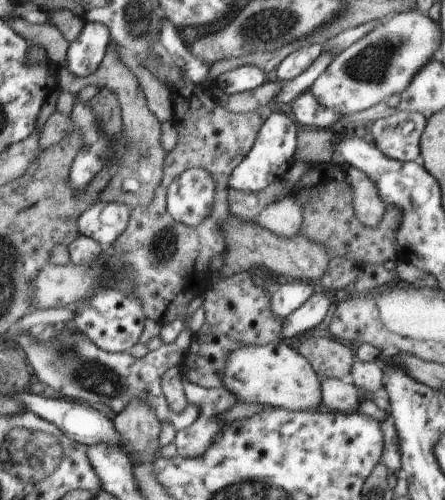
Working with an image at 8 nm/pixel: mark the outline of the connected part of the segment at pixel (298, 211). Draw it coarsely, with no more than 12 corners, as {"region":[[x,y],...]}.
{"region":[[291,192],[268,205],[254,223],[280,237],[296,237],[304,205]]}

